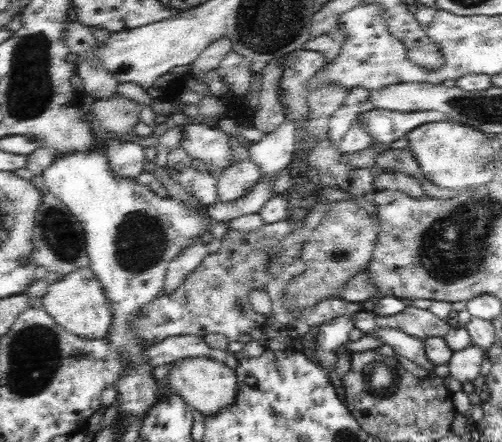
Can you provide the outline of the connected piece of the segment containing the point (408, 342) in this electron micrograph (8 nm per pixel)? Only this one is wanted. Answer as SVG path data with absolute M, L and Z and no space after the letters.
M376 327L371 333L366 333L366 335L378 336L383 341L383 344L391 346L398 355L408 358L408 360L421 366L424 370L428 370L430 373L435 369L435 364L425 358L423 339L417 339L401 330L392 328Z

